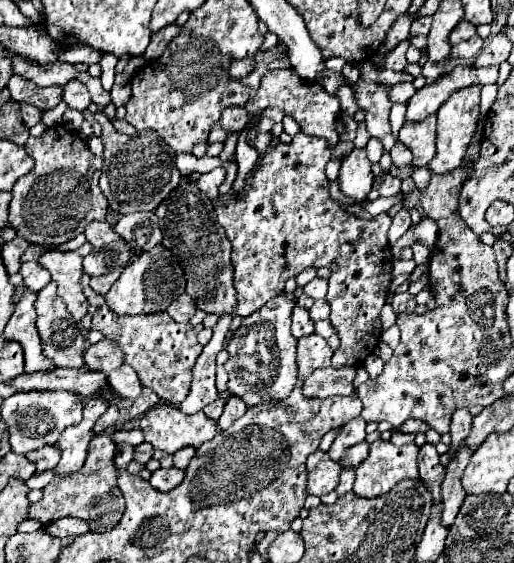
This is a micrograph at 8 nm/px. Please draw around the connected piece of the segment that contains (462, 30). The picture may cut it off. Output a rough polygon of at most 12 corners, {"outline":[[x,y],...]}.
{"outline":[[463,19],[449,35],[449,41],[461,41],[475,35],[475,25]]}

